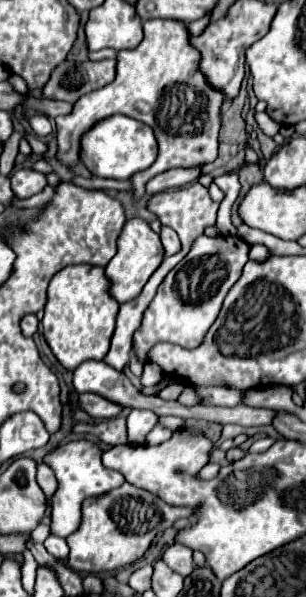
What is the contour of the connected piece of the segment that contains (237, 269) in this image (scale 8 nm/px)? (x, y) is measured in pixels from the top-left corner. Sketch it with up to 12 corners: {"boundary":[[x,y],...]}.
{"boundary":[[198,237],[134,333],[198,347],[248,263],[240,237]]}

